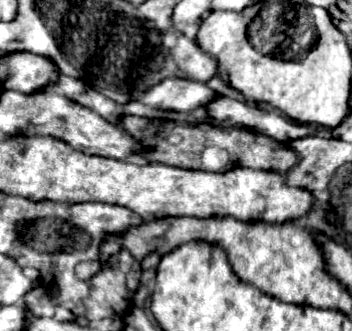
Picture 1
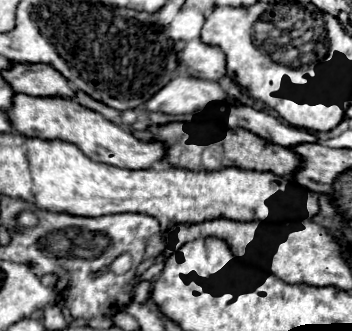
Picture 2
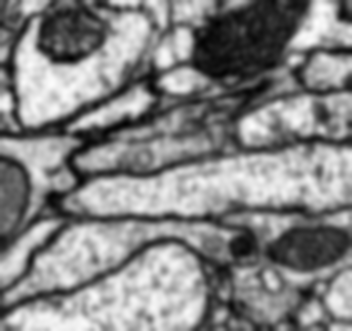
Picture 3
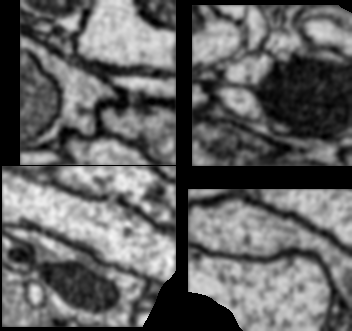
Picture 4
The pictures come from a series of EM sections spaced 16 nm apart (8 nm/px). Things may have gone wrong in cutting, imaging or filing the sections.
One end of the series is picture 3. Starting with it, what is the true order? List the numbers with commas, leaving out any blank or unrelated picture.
3, 4, 1, 2

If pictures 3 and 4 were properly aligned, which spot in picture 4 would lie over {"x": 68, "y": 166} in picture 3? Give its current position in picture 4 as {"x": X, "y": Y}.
{"x": 98, "y": 115}

